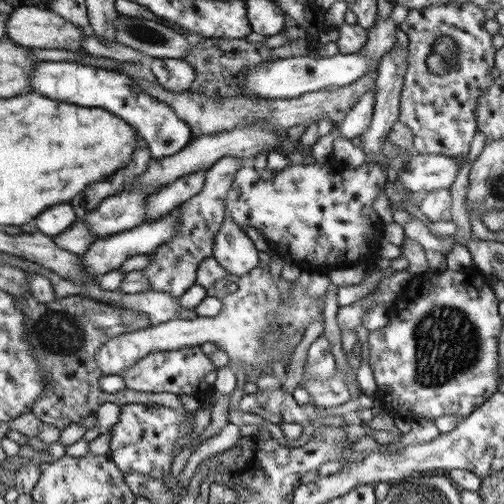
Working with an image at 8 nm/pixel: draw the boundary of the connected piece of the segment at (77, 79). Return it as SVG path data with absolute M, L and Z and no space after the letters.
M39 62L30 76L33 92L51 100L65 100L69 104L104 108L118 116L136 130L146 142L152 158L171 156L191 141L190 128L163 101L155 100L136 87L130 79L130 72L109 71L80 65L79 62Z

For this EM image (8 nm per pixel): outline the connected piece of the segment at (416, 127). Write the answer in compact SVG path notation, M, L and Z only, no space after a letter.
M449 2L449 4L431 4L423 9L409 9L405 20L400 22L396 28L402 30L408 38L408 54L406 56L406 70L403 76L403 84L400 90L398 100L398 121L404 124L412 132L412 145L419 154L443 155L455 158L457 156L466 155L469 150L469 143L473 134L476 132L475 124L475 107L476 100L486 91L487 87L493 82L489 77L491 69L494 67L494 55L496 50L492 45L492 34L485 31L483 22L483 9L471 2Z

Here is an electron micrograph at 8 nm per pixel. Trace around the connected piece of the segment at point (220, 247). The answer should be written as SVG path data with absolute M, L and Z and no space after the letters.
M224 217L212 240L212 257L228 274L247 274L259 261L254 244L233 220Z

